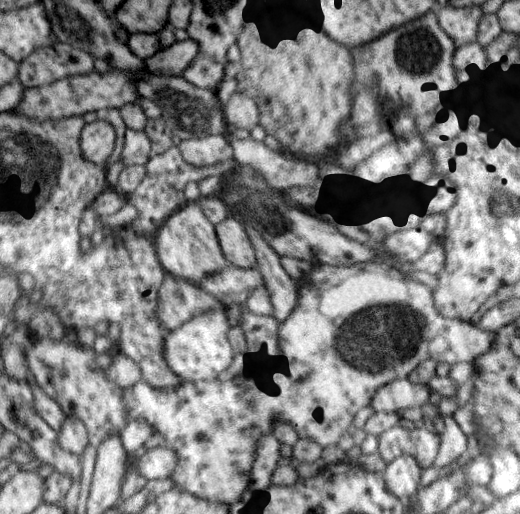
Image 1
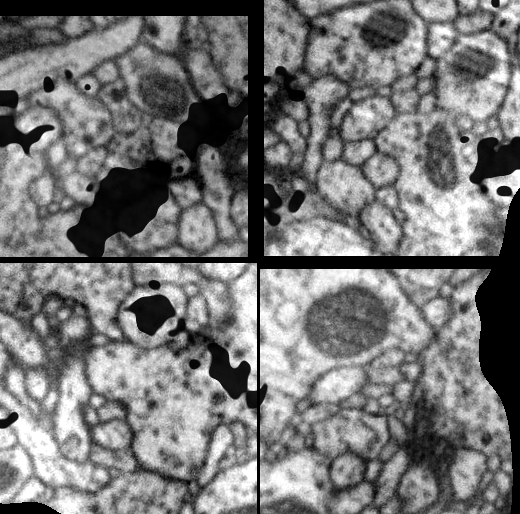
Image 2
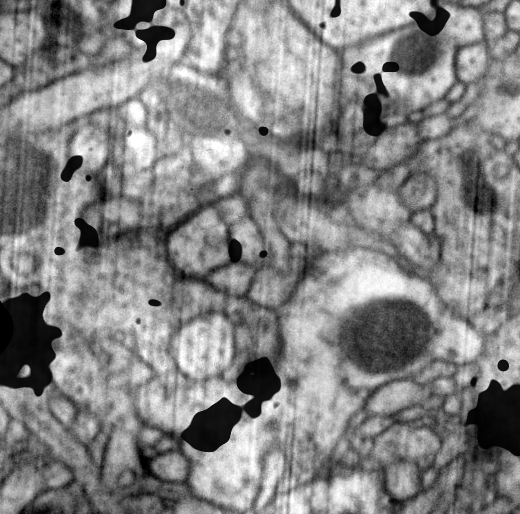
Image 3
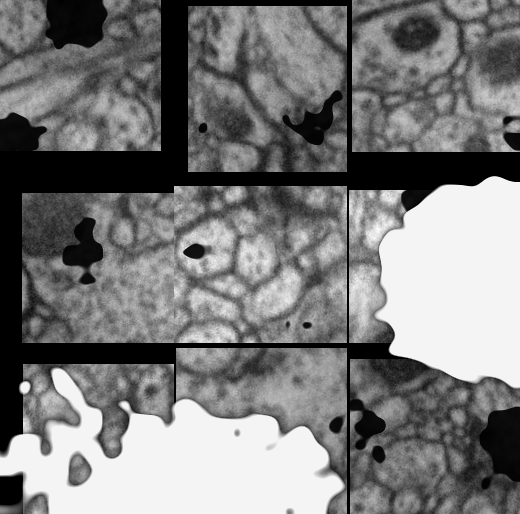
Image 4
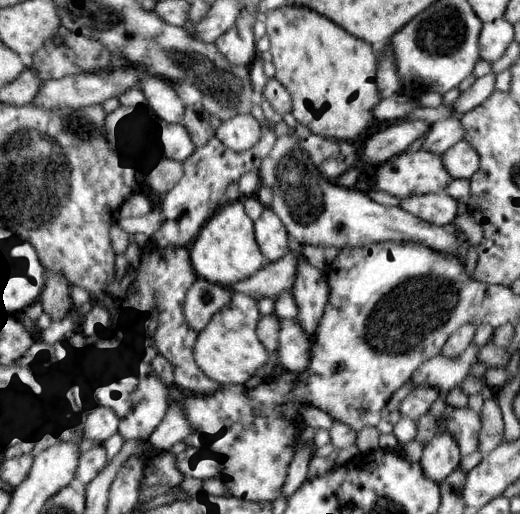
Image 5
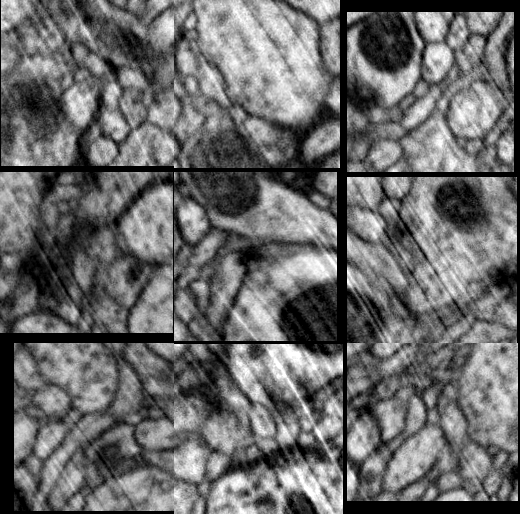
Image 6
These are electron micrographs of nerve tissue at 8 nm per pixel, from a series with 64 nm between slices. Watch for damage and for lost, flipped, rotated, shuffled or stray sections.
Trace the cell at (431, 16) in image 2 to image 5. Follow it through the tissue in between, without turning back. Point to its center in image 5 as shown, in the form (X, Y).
(490, 2)

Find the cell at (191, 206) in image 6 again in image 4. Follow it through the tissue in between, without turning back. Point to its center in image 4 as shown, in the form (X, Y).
(258, 258)

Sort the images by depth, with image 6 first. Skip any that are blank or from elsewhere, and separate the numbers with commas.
6, 5, 1, 3, 2, 4

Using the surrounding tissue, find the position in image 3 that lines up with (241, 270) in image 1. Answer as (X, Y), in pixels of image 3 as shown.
(246, 264)

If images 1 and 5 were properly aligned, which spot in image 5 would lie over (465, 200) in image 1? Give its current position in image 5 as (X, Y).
(487, 170)

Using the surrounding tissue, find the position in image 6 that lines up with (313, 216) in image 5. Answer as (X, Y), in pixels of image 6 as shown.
(245, 208)

